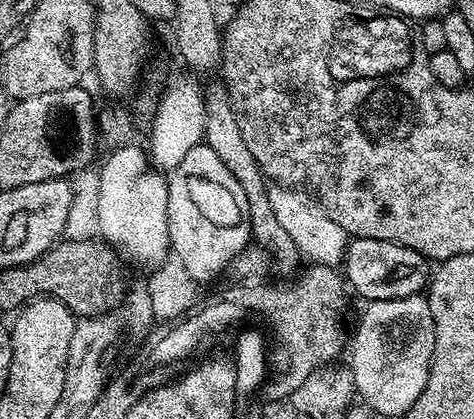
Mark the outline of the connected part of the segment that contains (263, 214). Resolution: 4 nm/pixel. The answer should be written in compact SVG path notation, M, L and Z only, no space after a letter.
M218 88L212 94L203 94L203 136L205 145L217 152L225 168L237 176L237 184L245 188L245 196L249 204L249 224L251 225L251 236L254 245L263 250L273 263L273 270L279 274L294 275L300 269L301 255L297 244L293 244L289 232L281 228L277 216L273 212L273 204L269 204L267 195L269 184L265 179L263 169L253 160L253 152L245 144L245 136L241 136L241 124L237 124L235 107L231 105L231 97L227 95L226 89Z

